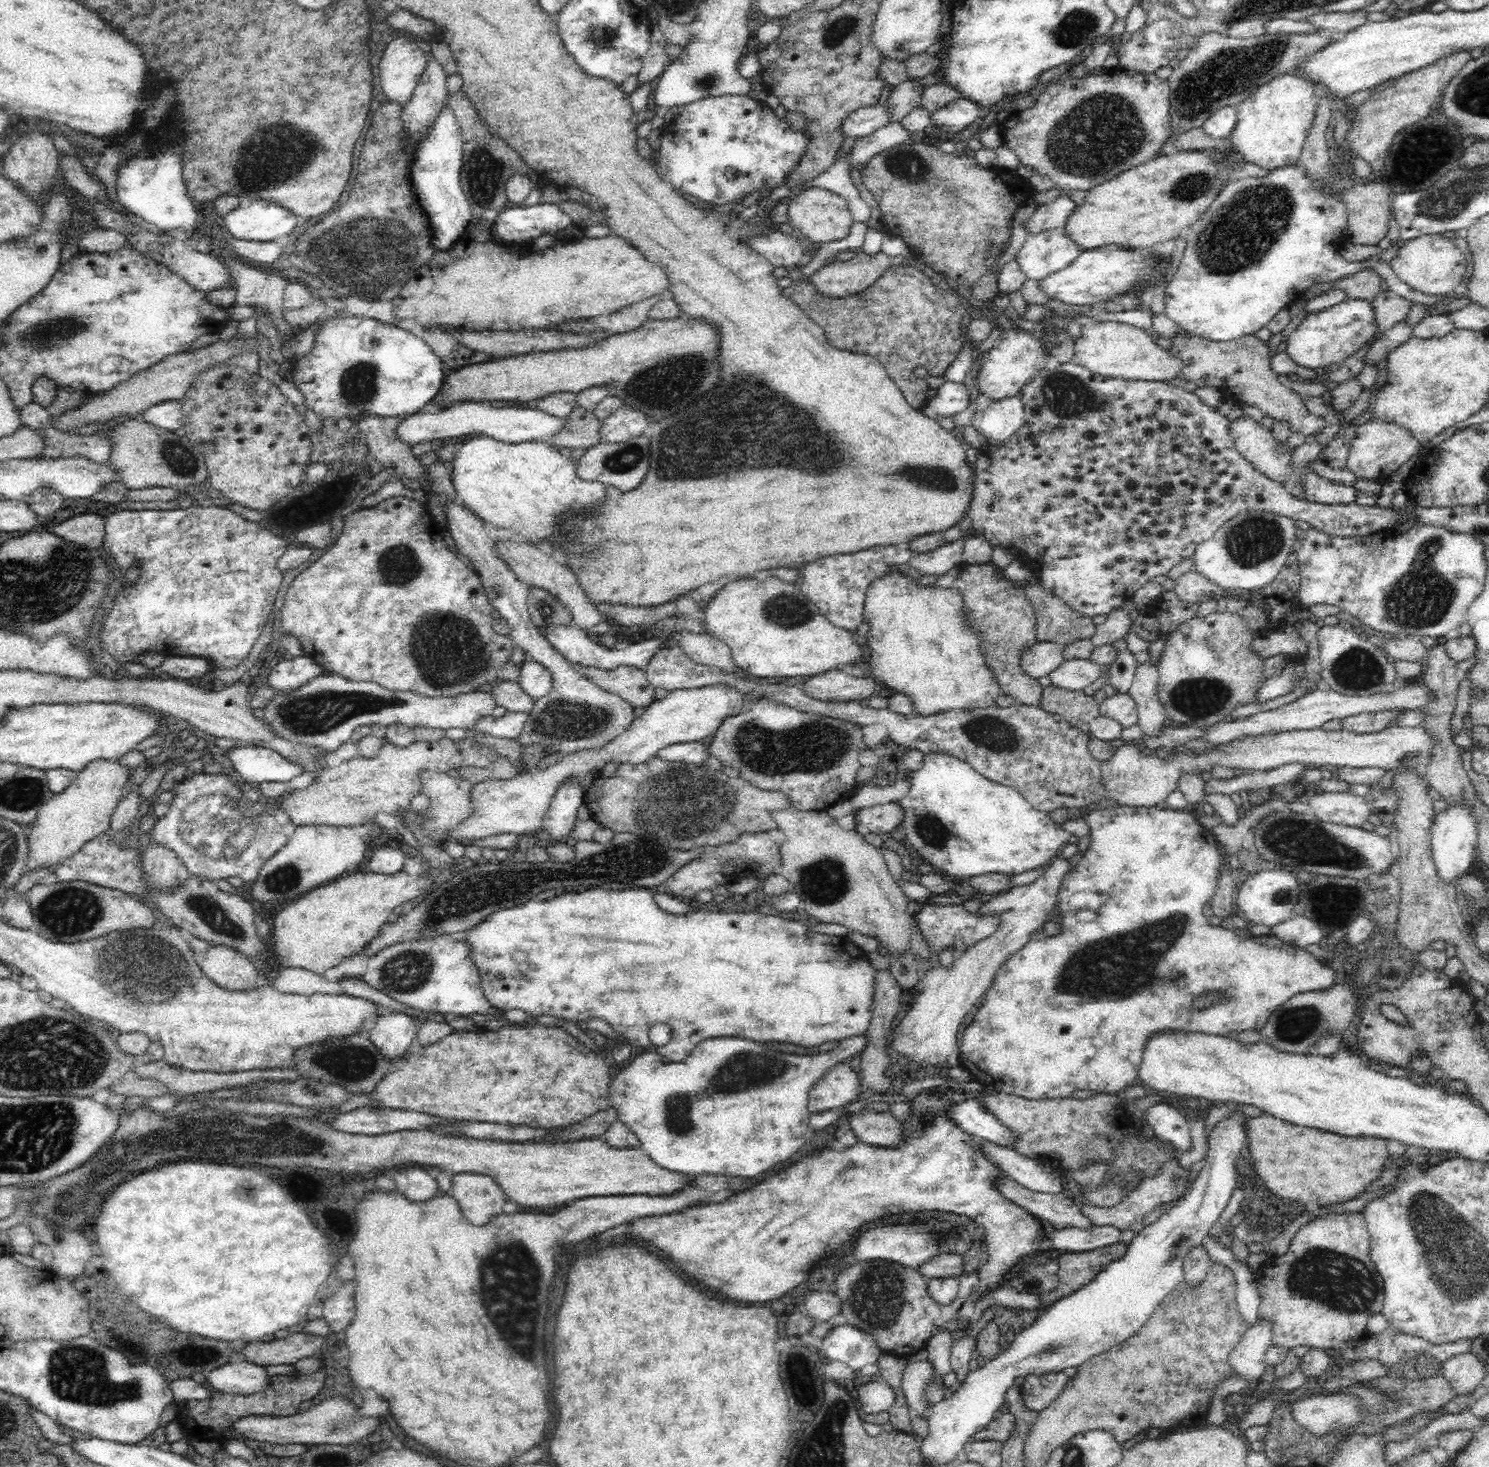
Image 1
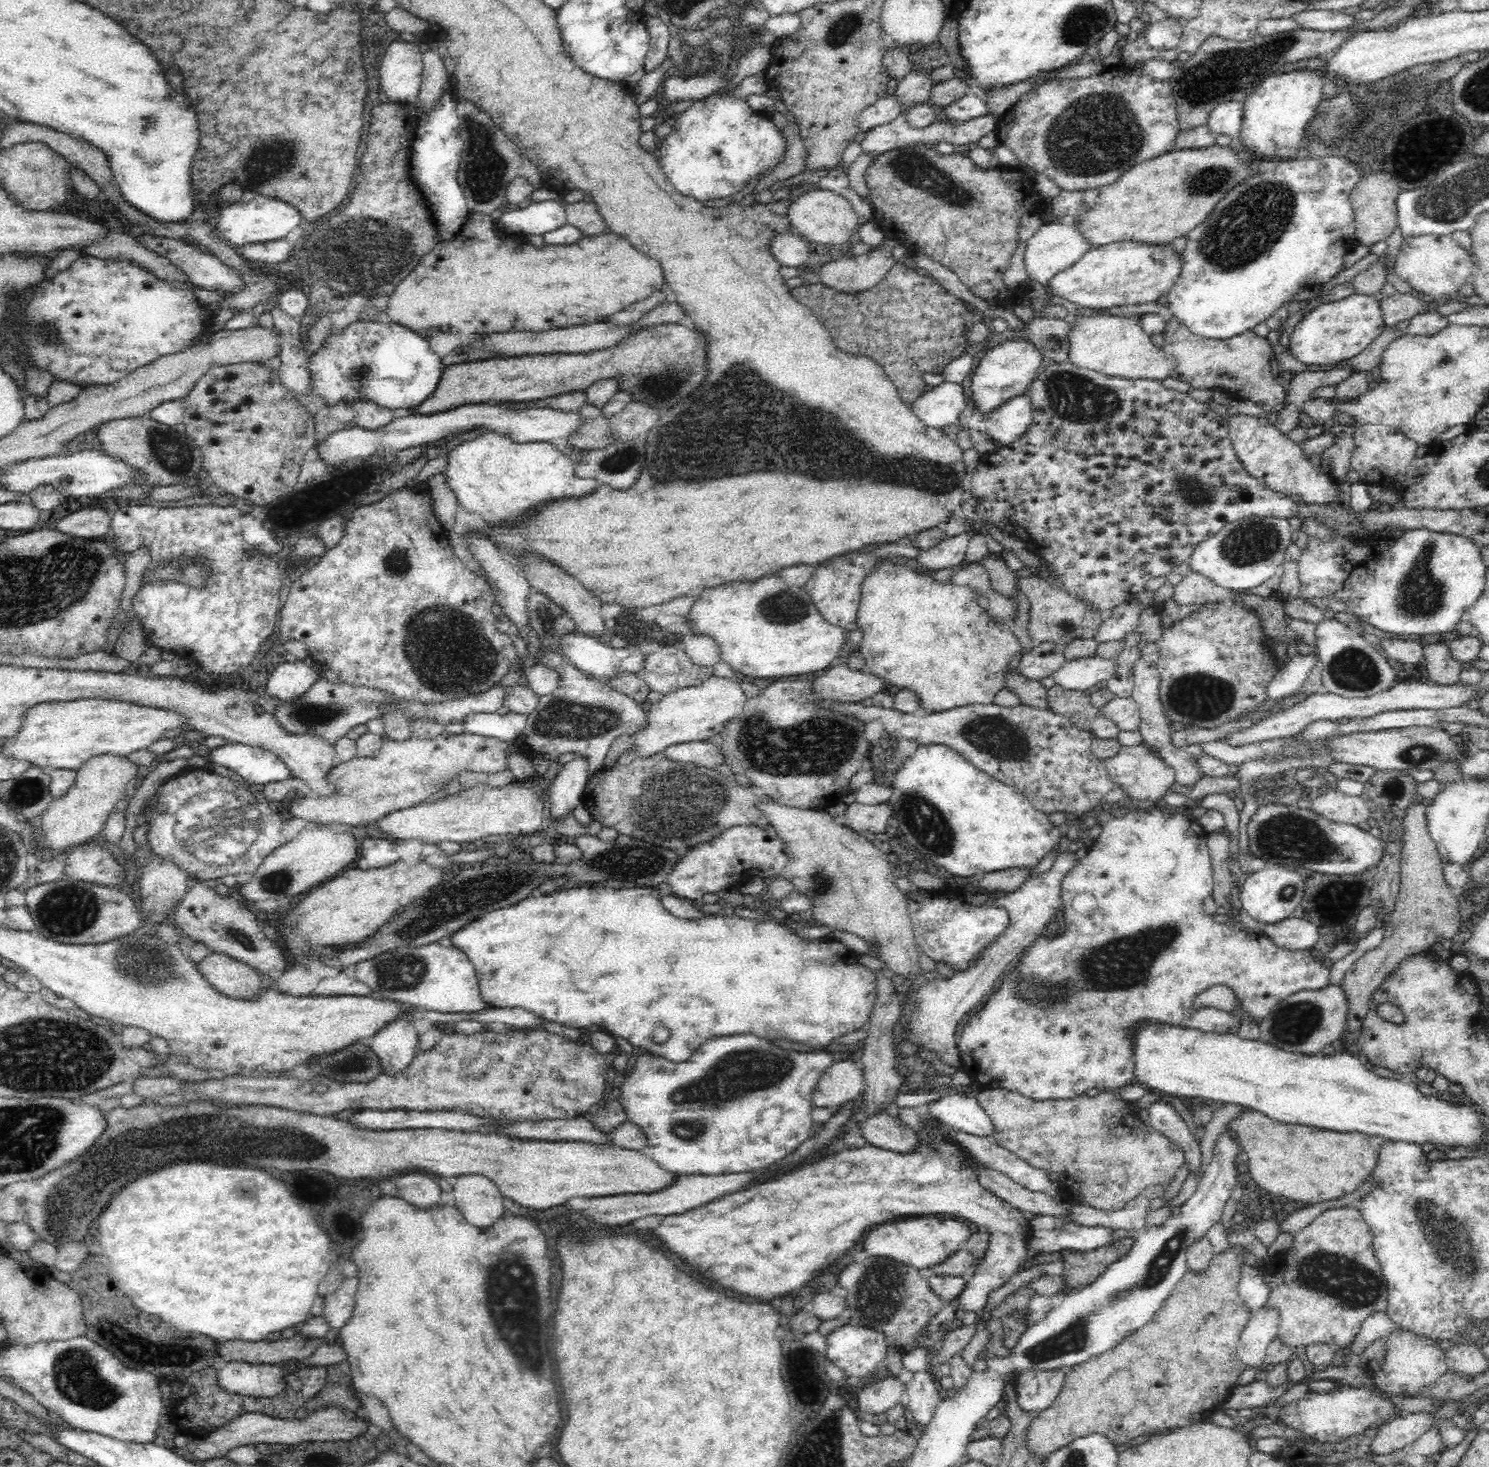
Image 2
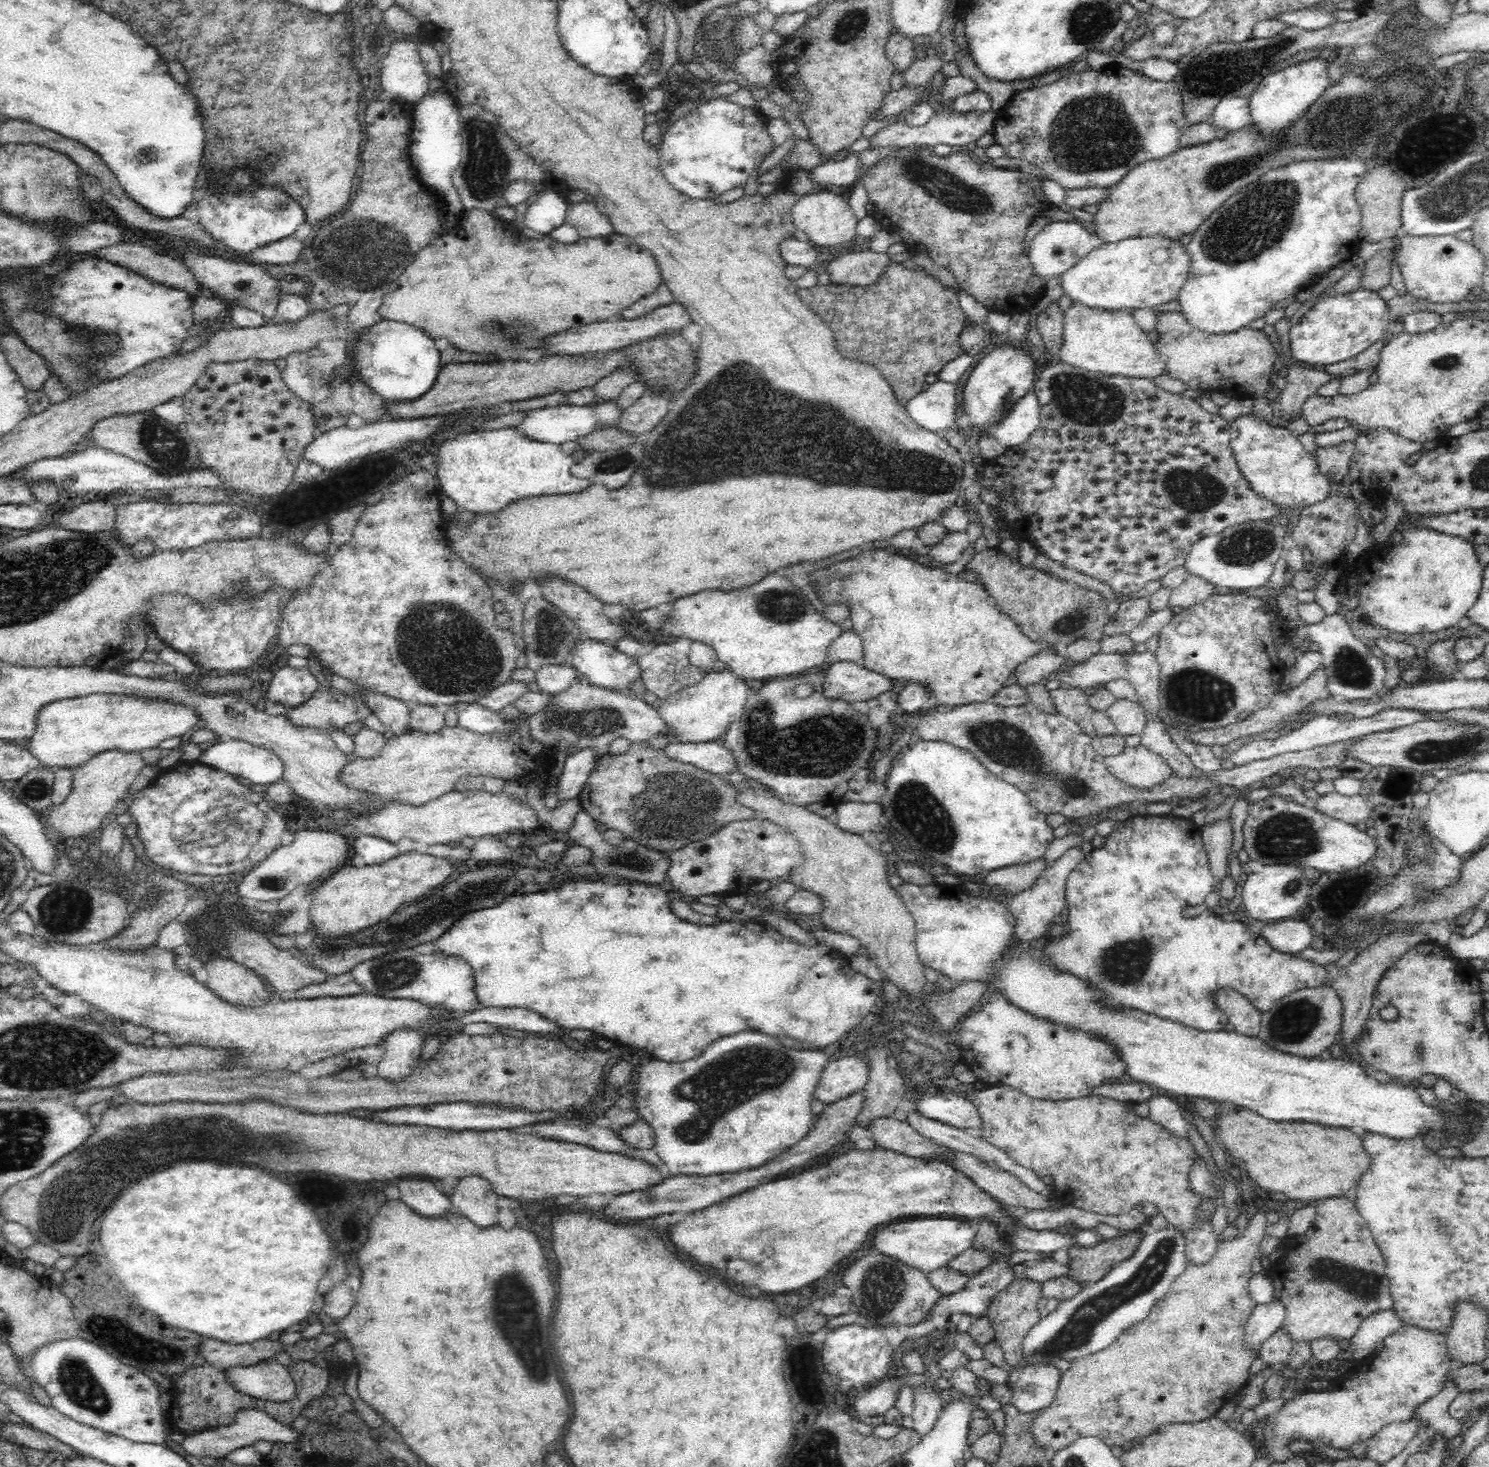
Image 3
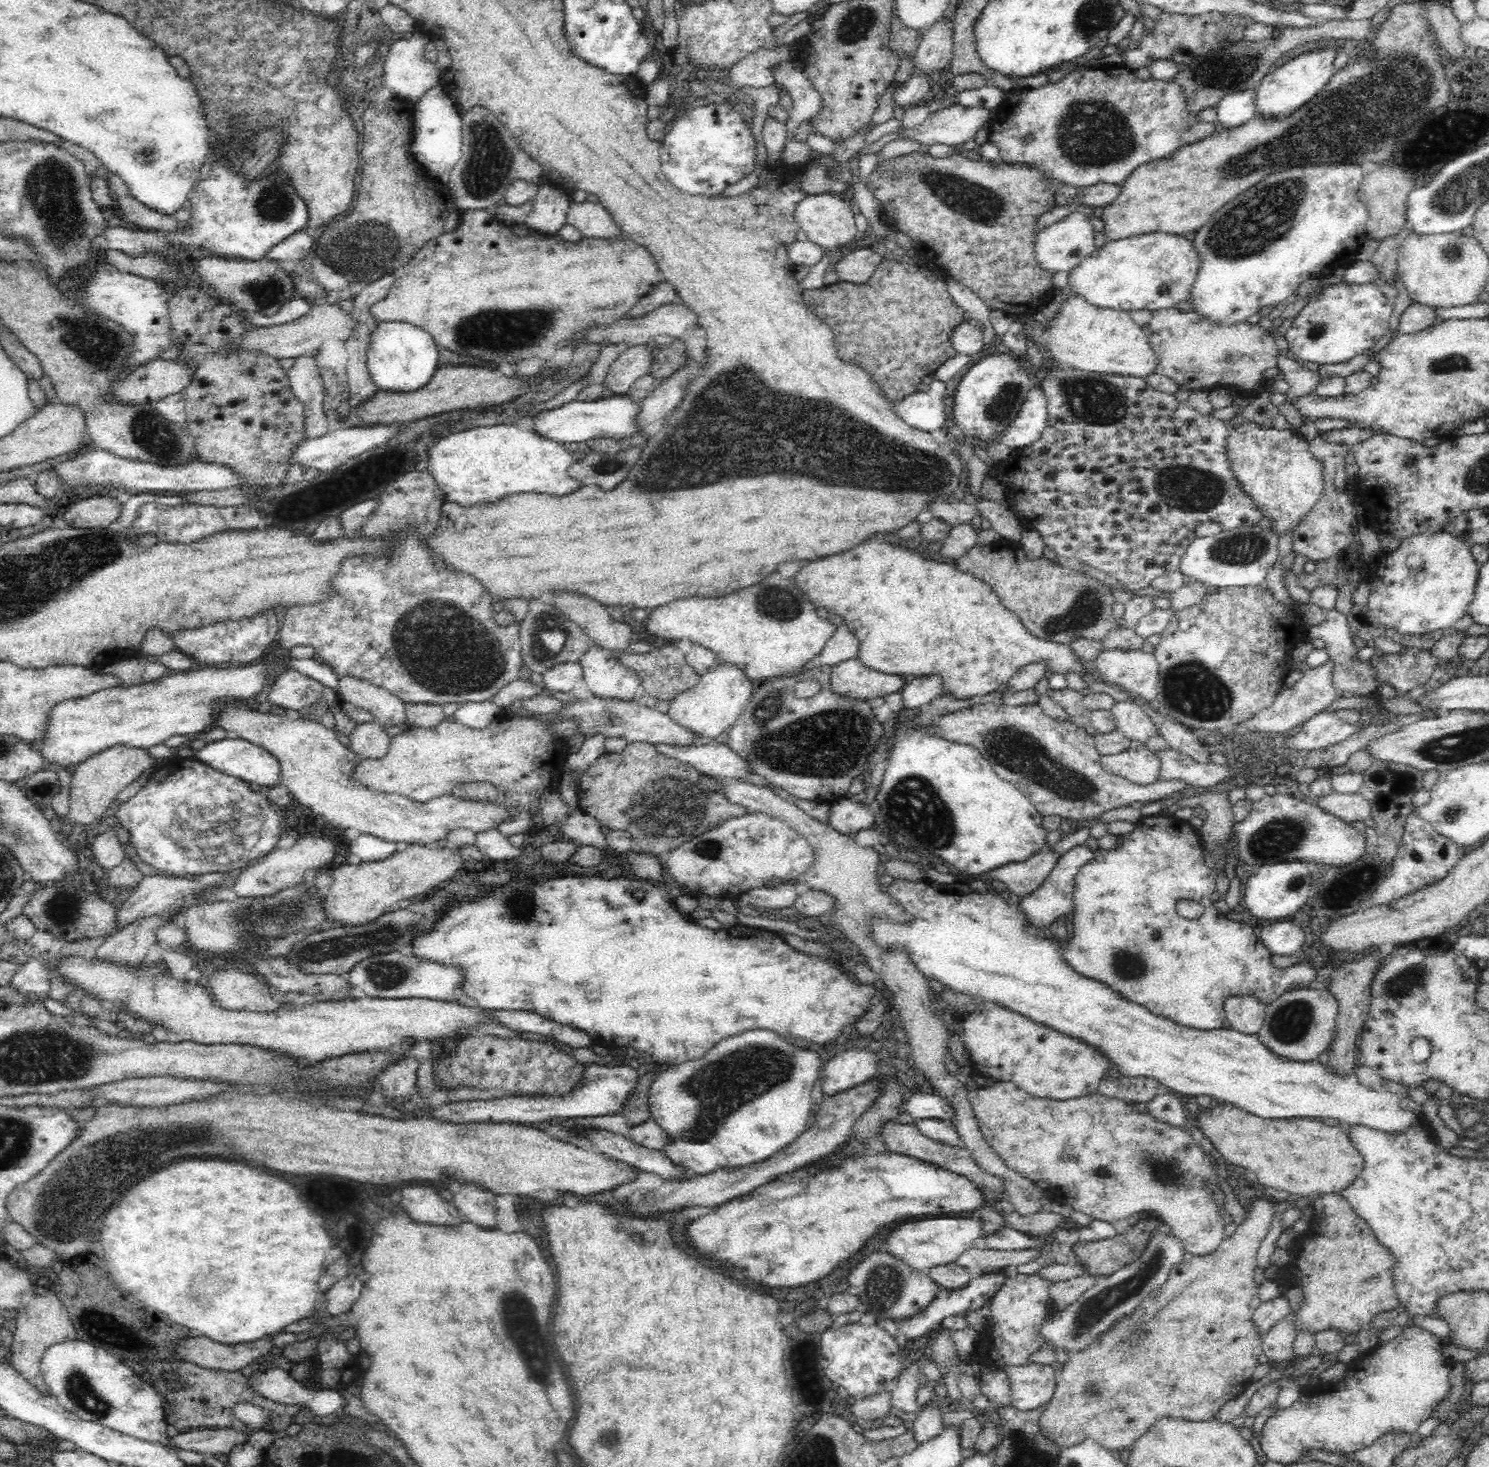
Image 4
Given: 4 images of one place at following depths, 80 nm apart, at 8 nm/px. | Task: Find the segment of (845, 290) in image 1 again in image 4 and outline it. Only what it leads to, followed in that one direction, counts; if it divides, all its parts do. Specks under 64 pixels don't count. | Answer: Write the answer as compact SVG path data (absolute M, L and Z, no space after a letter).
M862 242L859 249L846 254L840 262L836 262L833 270L840 282L866 284L881 266L882 258L880 252L872 251Z

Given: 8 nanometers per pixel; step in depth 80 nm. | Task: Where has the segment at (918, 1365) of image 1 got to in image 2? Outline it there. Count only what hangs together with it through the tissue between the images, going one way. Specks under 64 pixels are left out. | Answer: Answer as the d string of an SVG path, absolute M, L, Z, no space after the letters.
M929 1368L918 1372L908 1372L904 1379L904 1396L907 1396L907 1404L910 1406L916 1424L926 1428L934 1409L940 1400L936 1384Z

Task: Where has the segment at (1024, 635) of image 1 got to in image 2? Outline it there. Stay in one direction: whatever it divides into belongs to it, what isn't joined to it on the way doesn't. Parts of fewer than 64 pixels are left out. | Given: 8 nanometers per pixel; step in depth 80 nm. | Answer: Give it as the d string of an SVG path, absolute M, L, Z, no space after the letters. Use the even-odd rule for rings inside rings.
M968 563L956 570L947 582L971 588L975 604L990 619L990 623L1000 627L1013 627L1018 620L1020 612L1015 597L994 589L990 573L984 565ZM1006 666L1006 670L1004 670L1004 688L1018 696L1020 705L1047 709L1046 688L1040 681L1029 680L1022 676L1016 668Z

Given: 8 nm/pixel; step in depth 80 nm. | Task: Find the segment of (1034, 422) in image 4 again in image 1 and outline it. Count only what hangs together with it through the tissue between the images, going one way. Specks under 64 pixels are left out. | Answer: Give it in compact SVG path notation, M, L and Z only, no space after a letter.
M1019 395L999 401L991 401L980 412L974 412L970 424L989 442L1006 440L1018 430L1024 417L1024 408Z

